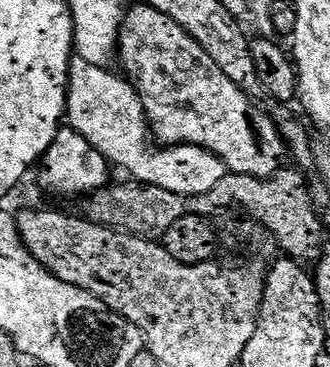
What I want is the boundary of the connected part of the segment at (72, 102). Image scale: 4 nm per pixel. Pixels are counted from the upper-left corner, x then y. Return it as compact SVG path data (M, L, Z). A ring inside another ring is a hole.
M71 56L65 115L69 128L84 135L84 139L88 139L88 143L92 143L111 166L127 169L135 182L164 187L164 191L185 197L212 191L212 187L227 175L225 163L210 149L202 149L199 145L155 148L140 95L125 76L115 73L88 63L88 59Z

